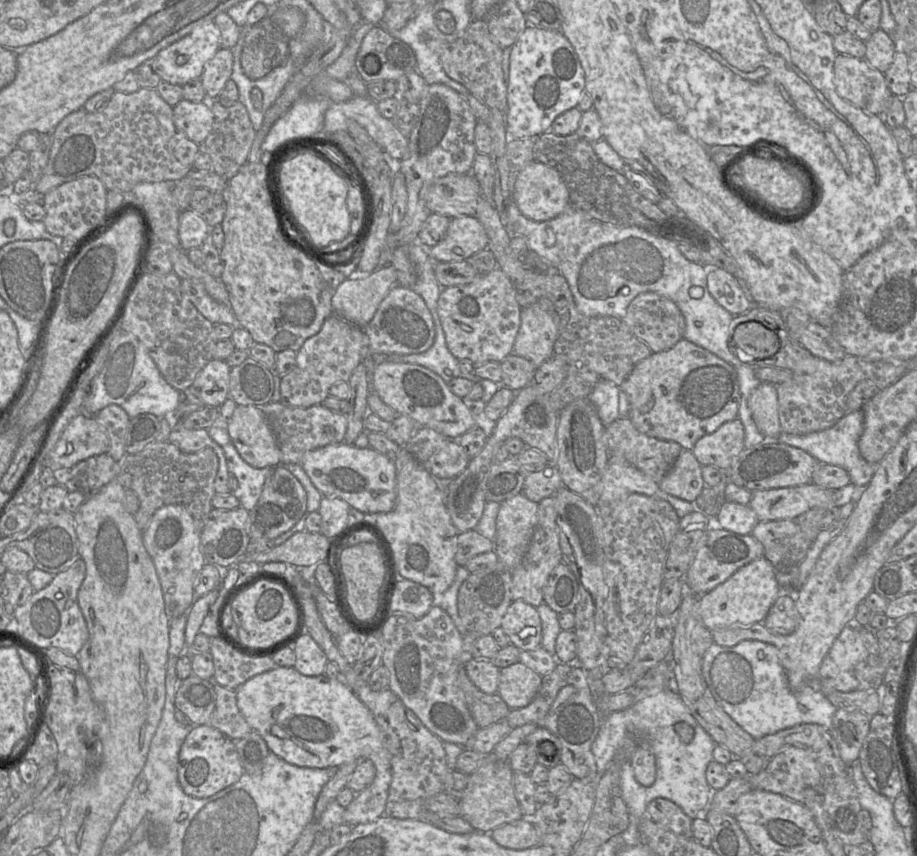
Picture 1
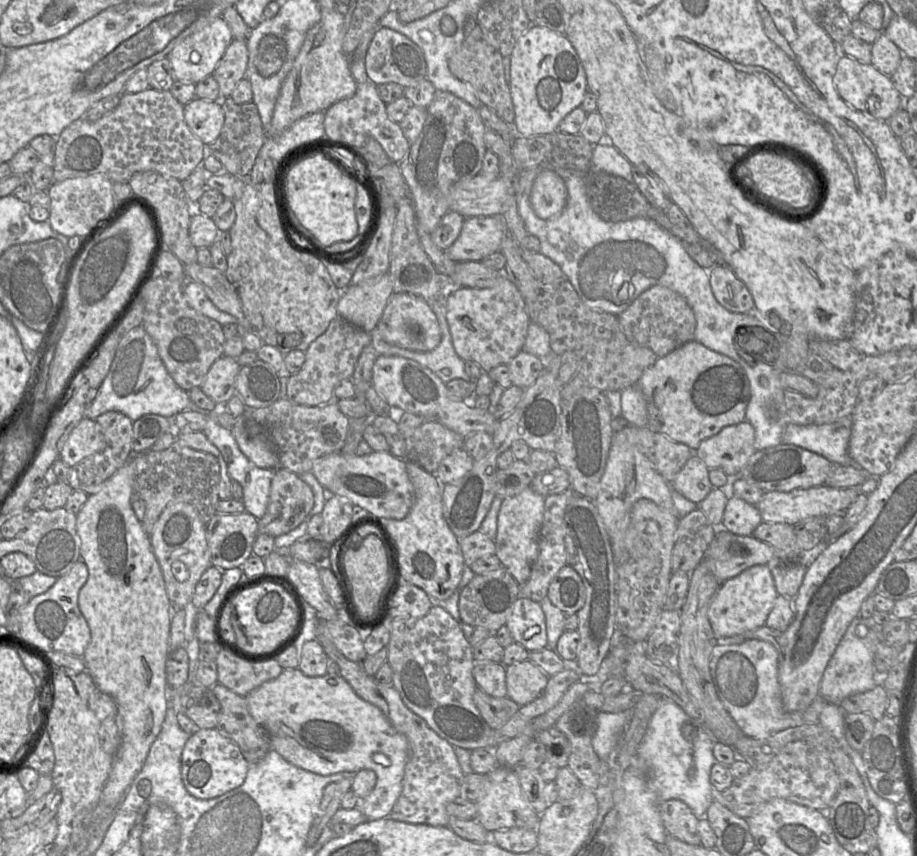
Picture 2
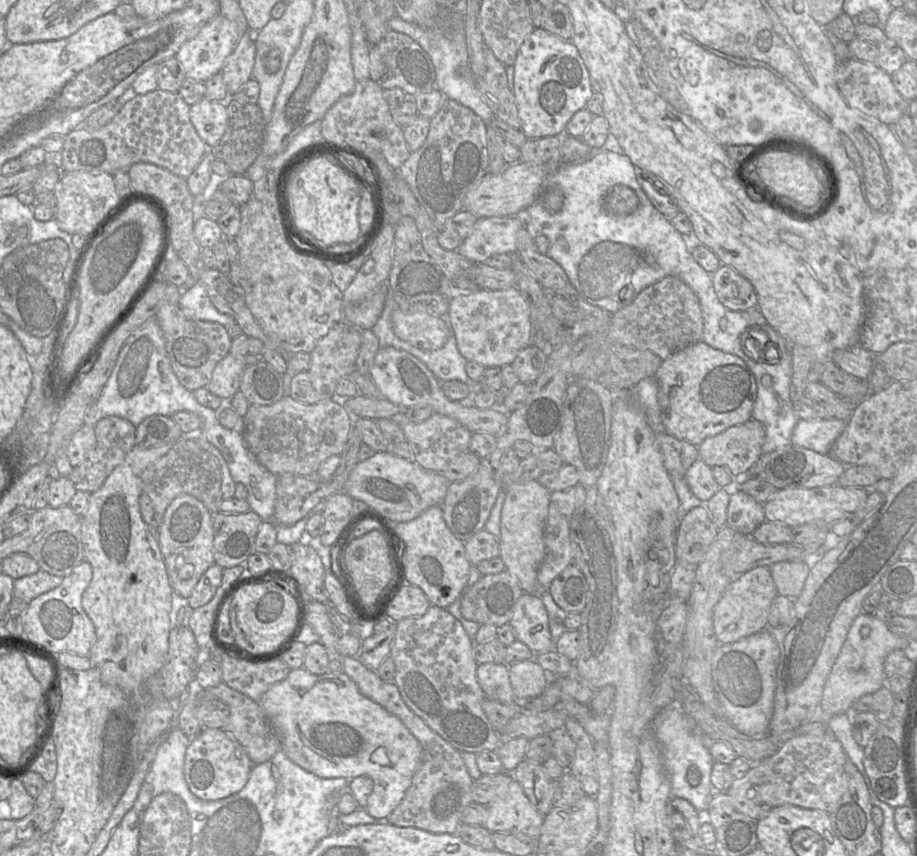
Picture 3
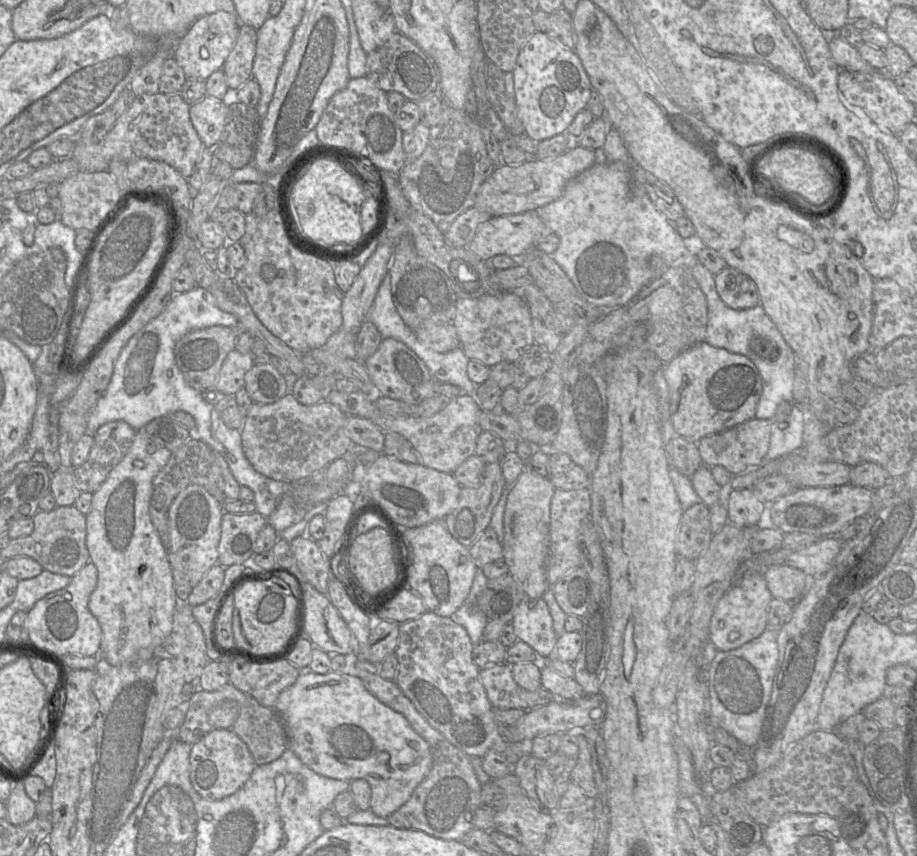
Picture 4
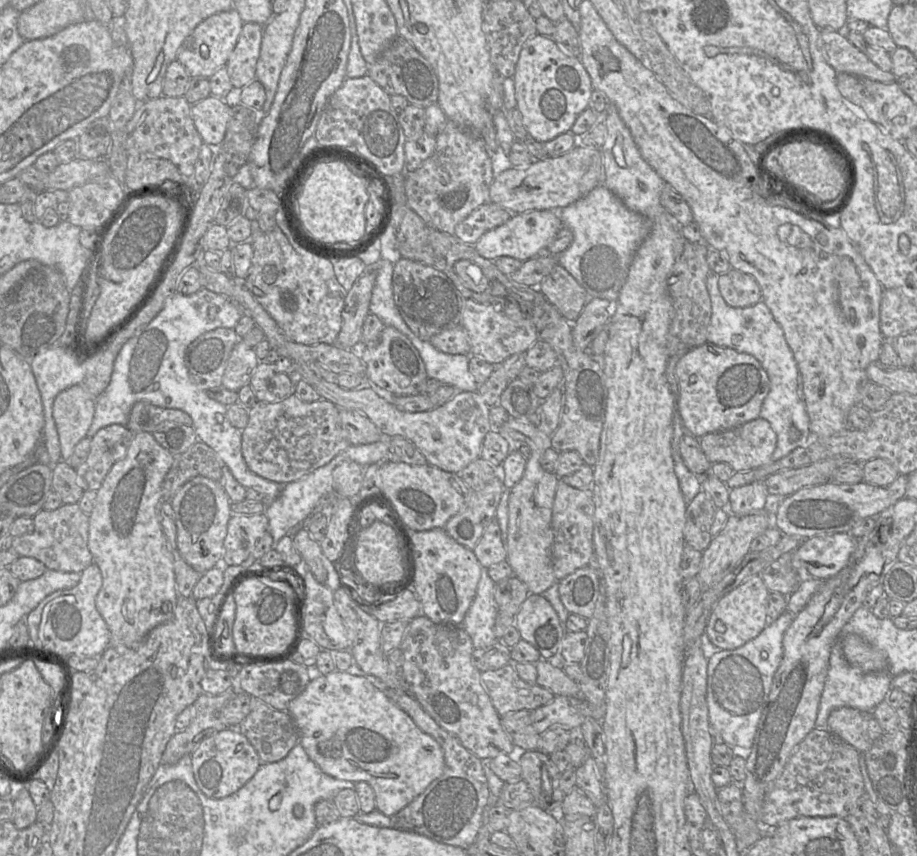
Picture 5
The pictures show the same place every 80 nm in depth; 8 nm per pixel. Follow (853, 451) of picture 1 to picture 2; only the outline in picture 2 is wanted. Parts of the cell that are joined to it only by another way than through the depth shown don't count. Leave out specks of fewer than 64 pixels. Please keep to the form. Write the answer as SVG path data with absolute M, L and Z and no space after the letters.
M846 416L822 425L788 423L782 434L782 443L795 445L825 457L834 465L857 465L848 454L852 418Z

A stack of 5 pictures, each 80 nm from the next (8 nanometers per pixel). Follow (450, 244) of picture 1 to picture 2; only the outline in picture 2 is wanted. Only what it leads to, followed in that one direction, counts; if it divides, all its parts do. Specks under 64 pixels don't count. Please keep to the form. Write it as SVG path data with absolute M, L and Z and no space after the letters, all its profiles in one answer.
M503 215L466 218L455 242L444 252L454 262L482 261L486 256L500 252L500 245L507 228Z

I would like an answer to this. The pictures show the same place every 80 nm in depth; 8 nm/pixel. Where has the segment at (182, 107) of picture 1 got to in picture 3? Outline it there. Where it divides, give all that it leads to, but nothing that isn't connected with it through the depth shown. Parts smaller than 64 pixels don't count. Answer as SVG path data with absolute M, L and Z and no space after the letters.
M203 97L190 106L189 118L202 141L208 147L213 147L225 131L227 111L222 103Z

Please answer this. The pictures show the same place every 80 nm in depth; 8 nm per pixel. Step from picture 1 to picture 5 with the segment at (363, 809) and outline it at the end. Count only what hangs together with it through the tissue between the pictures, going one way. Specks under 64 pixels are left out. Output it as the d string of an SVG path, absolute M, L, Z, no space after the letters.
M347 671L320 675L312 679L305 690L289 703L287 711L299 731L299 743L309 758L323 772L337 779L367 782L375 792L376 809L387 816L401 811L444 771L444 752L440 744L423 732L368 677L352 675Z

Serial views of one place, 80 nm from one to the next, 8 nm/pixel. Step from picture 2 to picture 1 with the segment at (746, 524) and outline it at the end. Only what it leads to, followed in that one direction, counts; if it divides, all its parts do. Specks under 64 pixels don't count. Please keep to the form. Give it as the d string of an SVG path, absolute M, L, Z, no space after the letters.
M726 501L717 516L717 524L722 529L740 535L748 535L758 522L756 513L749 505Z

